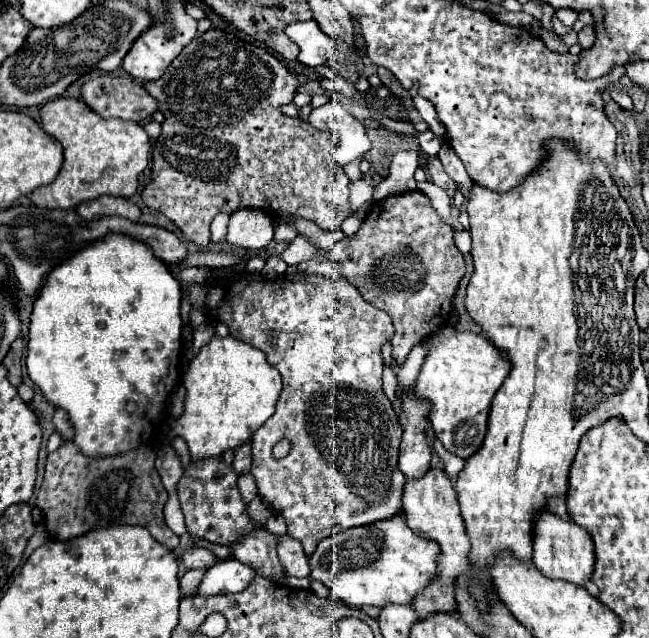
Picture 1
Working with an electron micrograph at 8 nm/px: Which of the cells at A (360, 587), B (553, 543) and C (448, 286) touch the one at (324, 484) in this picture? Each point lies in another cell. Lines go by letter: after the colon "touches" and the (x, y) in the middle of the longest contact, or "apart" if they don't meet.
A: touches (354, 527)
B: apart
C: touches (360, 294)

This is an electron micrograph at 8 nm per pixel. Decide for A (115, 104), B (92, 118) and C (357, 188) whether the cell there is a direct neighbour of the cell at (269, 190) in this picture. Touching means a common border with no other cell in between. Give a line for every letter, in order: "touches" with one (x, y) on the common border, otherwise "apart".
A: touches (151, 95)
B: touches (150, 153)
C: touches (349, 198)

